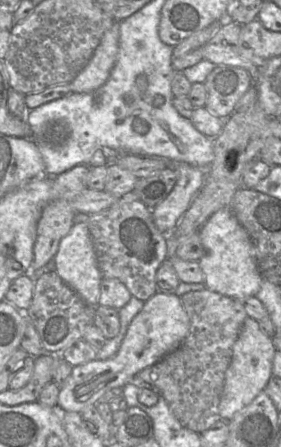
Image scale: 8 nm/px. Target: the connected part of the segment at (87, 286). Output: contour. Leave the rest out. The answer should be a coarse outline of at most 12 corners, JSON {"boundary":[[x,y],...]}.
{"boundary":[[87,222],[59,243],[54,270],[90,307],[102,275]]}

